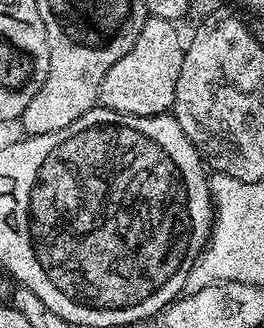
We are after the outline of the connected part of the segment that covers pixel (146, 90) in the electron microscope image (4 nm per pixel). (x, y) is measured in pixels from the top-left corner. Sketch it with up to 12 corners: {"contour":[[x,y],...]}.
{"contour":[[147,17],[109,66],[102,107],[134,116],[174,109],[185,47]]}

